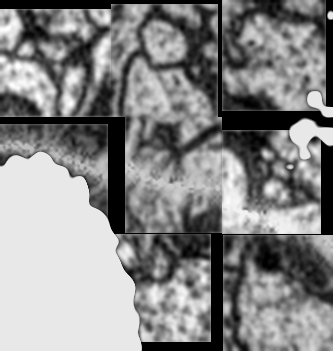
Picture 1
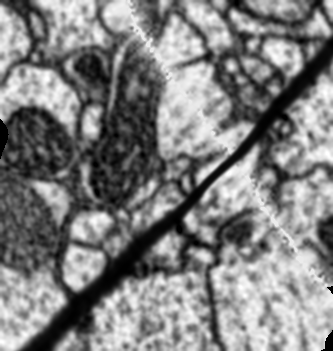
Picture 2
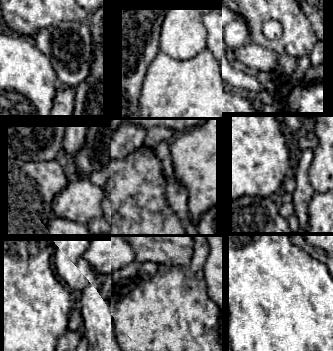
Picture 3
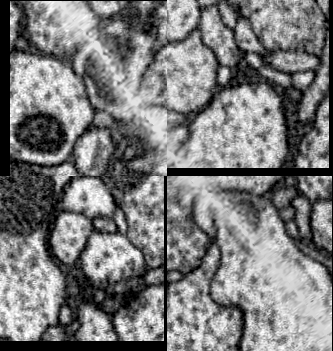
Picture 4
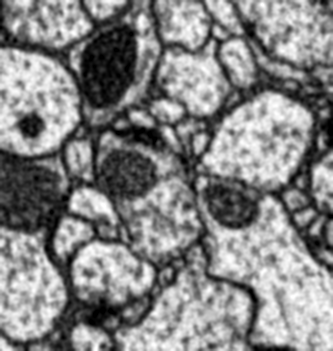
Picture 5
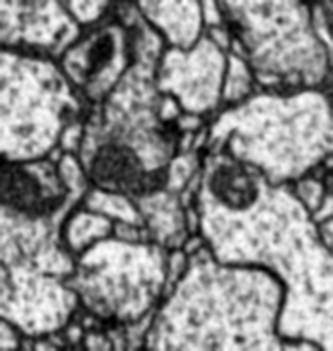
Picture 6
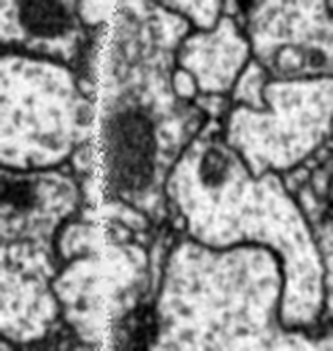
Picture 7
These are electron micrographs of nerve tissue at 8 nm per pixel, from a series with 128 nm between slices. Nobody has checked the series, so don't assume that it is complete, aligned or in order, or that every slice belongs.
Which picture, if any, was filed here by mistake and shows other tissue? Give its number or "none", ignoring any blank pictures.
none

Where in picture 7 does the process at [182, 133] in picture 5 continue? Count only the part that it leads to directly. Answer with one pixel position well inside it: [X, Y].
[213, 104]

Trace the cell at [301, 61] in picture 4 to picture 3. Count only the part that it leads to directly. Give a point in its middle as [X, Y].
[264, 60]

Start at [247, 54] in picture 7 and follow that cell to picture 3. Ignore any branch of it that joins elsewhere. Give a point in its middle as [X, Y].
[189, 97]

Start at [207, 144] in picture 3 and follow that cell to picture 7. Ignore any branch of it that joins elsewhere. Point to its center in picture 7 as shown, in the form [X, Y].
[300, 118]

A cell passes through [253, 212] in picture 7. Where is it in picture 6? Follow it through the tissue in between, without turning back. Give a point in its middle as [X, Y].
[247, 222]

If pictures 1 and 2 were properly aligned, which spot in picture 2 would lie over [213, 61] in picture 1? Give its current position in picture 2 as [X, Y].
[232, 65]

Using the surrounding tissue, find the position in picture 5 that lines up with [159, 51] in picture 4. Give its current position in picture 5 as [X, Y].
[154, 56]

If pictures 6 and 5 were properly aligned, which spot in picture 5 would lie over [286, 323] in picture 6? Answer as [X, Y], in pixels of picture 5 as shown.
[273, 327]

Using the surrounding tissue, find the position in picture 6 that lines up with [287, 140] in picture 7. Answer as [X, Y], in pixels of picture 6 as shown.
[300, 144]

